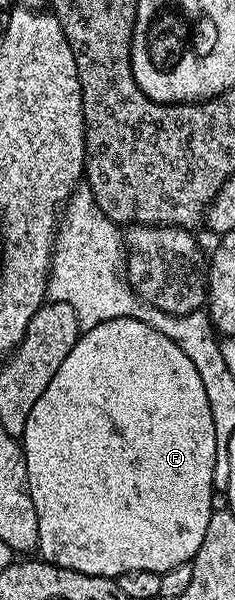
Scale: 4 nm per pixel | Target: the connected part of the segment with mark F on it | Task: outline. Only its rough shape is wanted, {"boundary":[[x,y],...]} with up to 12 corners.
{"boundary":[[83,330],[25,420],[42,561],[191,562],[213,513],[193,360]]}

